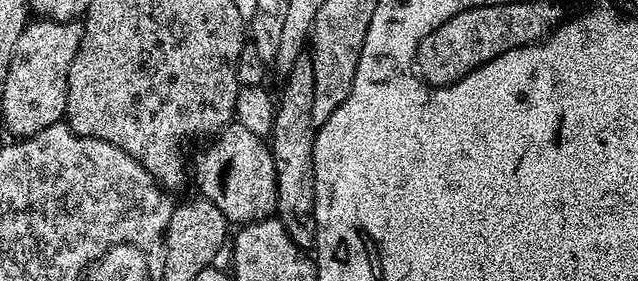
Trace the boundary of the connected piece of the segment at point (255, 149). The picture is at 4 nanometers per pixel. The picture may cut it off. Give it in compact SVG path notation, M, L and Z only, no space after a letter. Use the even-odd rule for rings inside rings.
M230 123L205 145L208 146L196 157L199 196L214 203L229 223L240 227L271 218L276 212L276 172L269 142L261 134Z

